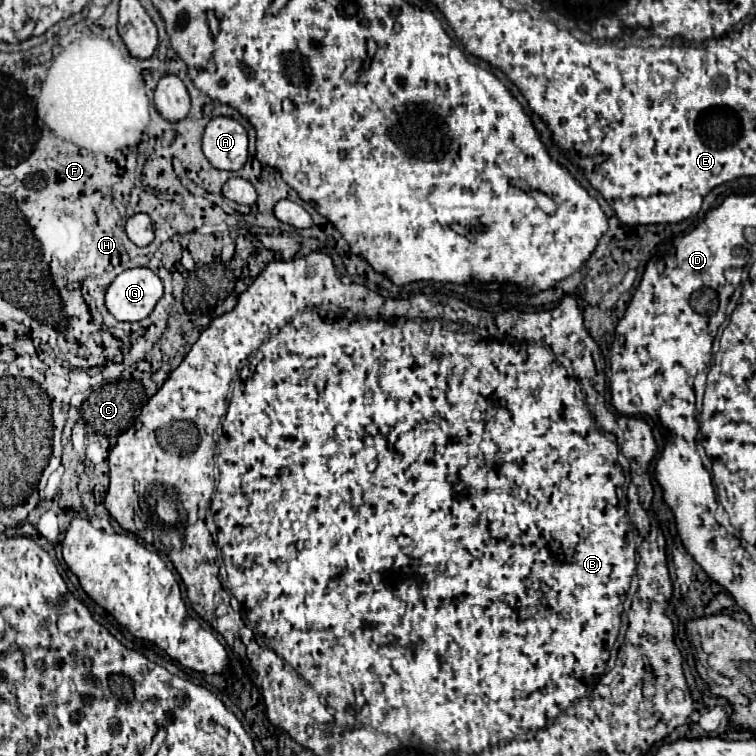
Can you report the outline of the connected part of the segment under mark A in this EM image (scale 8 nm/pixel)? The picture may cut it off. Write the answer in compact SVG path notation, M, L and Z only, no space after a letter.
M225 116L213 118L203 134L203 154L217 170L239 170L247 160L245 128Z

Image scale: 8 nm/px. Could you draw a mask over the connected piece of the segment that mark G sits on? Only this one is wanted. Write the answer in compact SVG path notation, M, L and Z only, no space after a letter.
M149 268L123 270L107 288L105 306L119 322L137 322L149 316L163 294L163 284Z

